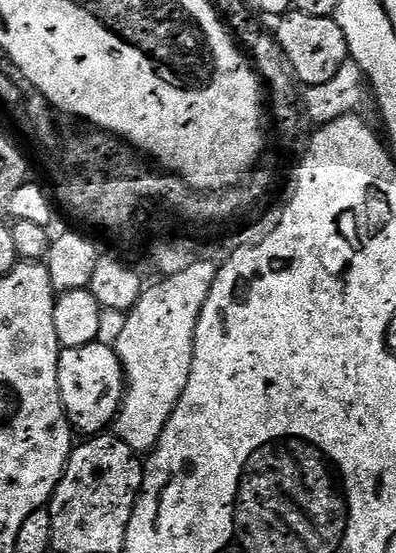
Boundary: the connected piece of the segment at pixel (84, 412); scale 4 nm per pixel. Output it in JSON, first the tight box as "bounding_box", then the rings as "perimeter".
{"bounding_box":[57,341,125,436],"perimeter":[[[104,341],[88,343],[82,347],[66,347],[59,357],[57,366],[59,393],[65,406],[65,415],[74,432],[82,436],[100,435],[105,427],[114,422],[117,412],[121,410],[121,400],[125,397],[125,370],[116,350]]]}

